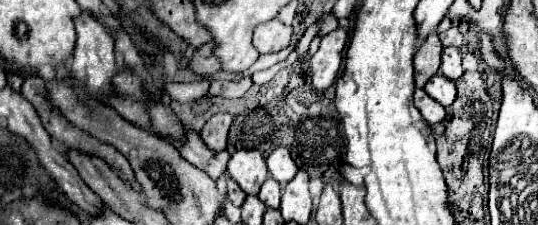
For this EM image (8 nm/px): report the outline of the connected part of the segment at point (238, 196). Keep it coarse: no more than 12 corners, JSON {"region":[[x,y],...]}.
{"region":[[229,178],[227,198],[233,206],[241,206],[247,194]]}

